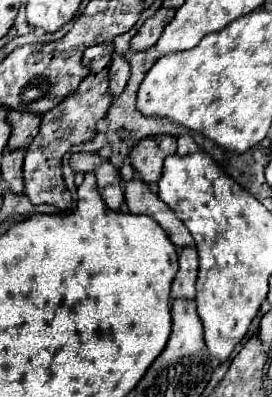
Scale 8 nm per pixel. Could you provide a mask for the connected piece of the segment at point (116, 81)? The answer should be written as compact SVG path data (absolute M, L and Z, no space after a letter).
M115 56L111 62L111 70L109 70L109 88L115 98L123 92L127 80L129 80L129 72L131 72L129 62L121 56Z

